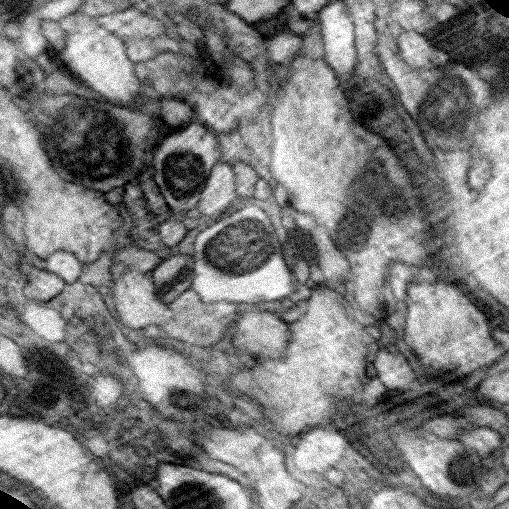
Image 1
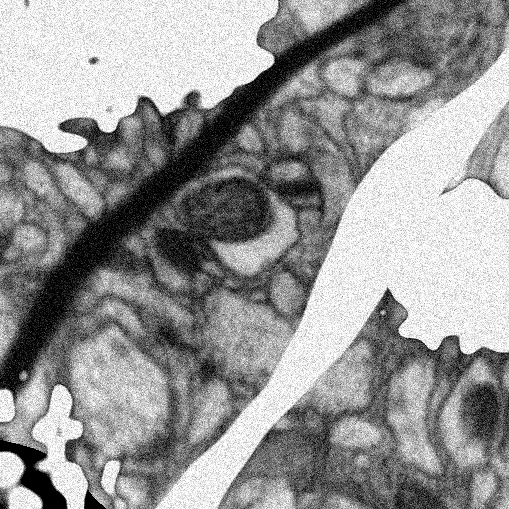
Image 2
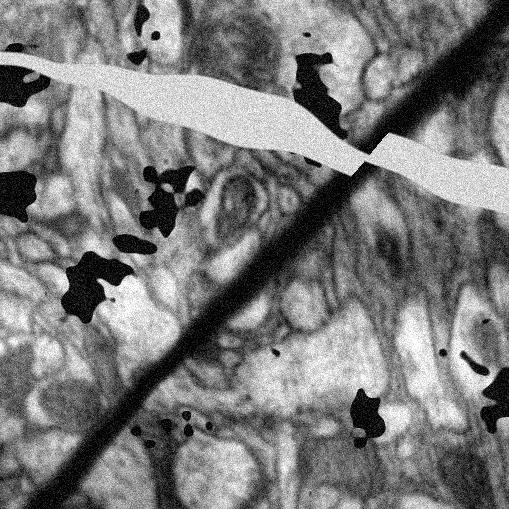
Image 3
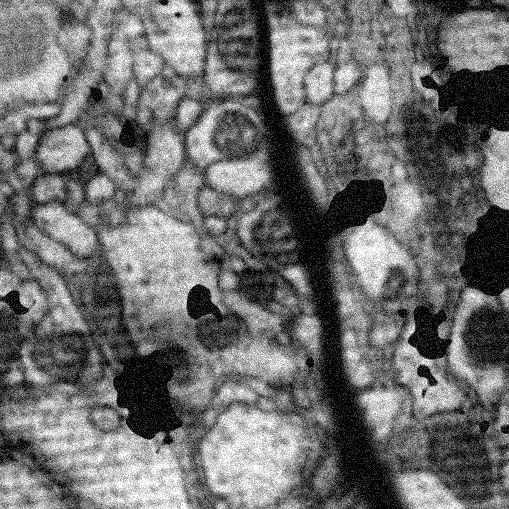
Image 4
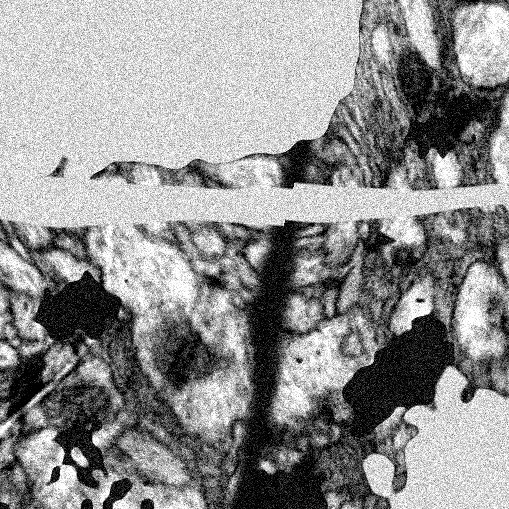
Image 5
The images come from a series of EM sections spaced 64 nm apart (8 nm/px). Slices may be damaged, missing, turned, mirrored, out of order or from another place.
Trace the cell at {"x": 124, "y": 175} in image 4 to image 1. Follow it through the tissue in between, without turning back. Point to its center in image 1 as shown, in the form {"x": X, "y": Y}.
{"x": 247, "y": 44}

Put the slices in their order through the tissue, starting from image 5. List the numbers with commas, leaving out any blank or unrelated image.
5, 3, 2, 1, 4

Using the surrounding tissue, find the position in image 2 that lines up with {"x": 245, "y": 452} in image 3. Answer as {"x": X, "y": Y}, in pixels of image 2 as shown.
{"x": 164, "y": 391}

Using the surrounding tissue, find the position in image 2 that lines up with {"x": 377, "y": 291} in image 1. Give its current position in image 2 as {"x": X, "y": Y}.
{"x": 160, "y": 315}

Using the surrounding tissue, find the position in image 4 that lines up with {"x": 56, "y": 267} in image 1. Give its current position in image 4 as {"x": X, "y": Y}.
{"x": 327, "y": 73}

